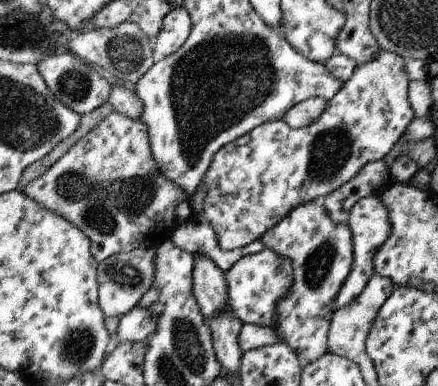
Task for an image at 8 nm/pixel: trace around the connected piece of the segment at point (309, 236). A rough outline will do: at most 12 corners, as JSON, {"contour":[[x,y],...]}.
{"contour":[[321,201],[261,240],[292,261],[274,331],[302,365],[328,353],[353,233]]}

